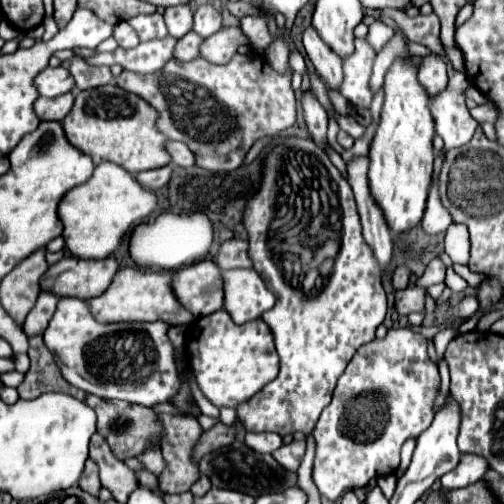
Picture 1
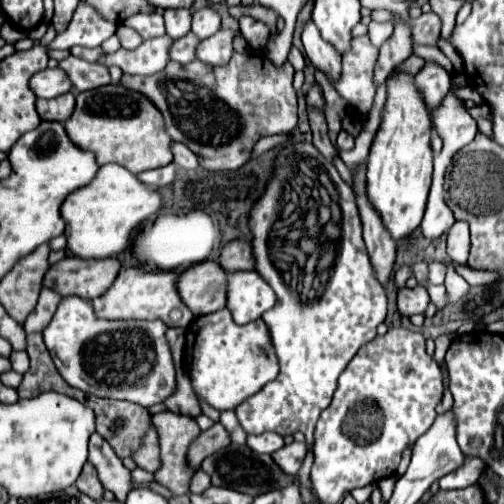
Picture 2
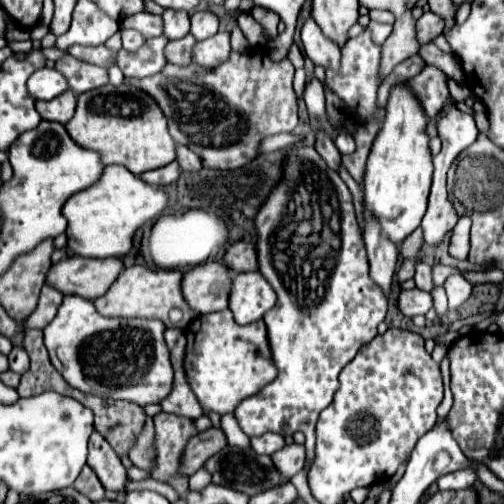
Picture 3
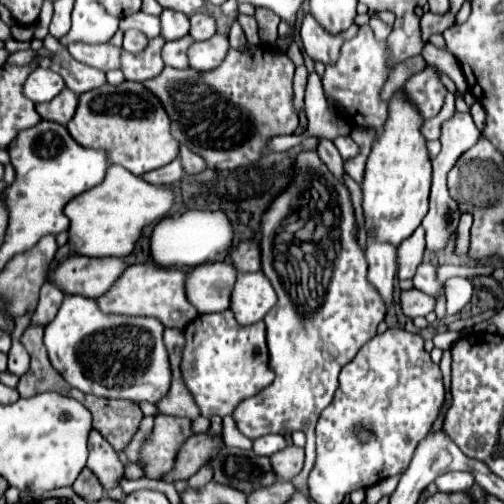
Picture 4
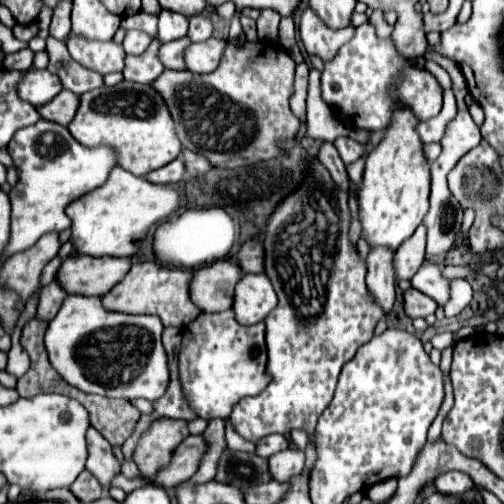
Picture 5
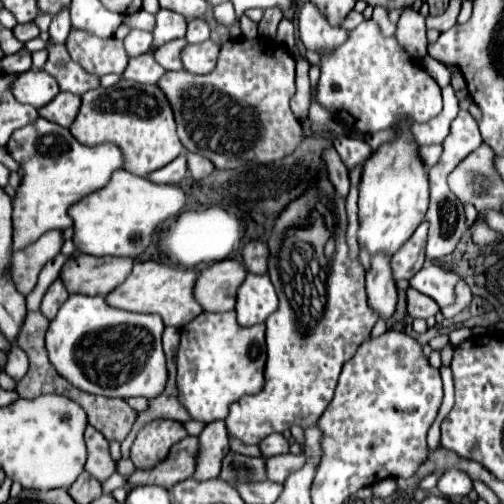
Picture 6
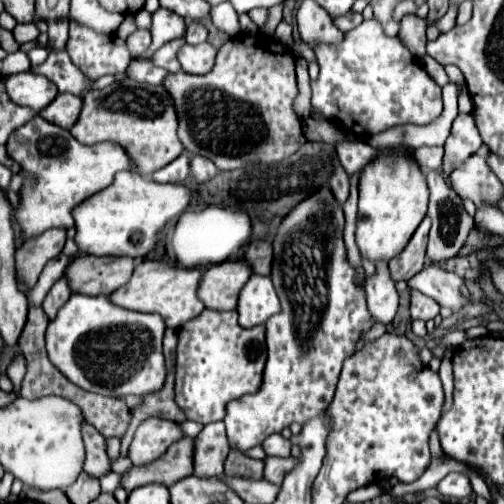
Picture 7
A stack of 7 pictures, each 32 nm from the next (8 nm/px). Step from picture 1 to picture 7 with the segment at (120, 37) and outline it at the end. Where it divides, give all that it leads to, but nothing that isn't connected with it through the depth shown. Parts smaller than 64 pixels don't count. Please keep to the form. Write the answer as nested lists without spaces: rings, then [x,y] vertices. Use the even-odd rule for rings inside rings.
[[[136,30],[136,32],[134,32],[132,36],[128,36],[128,40],[126,40],[128,50],[132,52],[134,58],[146,54],[150,42],[152,42],[152,38],[150,38],[150,32],[148,32],[148,30]]]

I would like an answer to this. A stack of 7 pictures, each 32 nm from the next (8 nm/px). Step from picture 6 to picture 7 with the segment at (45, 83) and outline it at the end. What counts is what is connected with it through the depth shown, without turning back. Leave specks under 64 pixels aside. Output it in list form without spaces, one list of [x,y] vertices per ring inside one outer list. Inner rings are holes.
[[[20,72],[20,74],[10,74],[2,78],[6,92],[14,104],[28,106],[36,114],[42,112],[58,94],[56,86],[48,82],[48,78],[32,74],[32,72]]]

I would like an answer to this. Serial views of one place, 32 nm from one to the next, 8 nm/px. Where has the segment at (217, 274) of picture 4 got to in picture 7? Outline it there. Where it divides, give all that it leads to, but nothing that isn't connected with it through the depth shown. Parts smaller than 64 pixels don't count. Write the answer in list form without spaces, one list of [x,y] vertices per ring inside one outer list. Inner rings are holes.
[[[226,260],[208,268],[200,282],[200,300],[212,310],[234,310],[244,282],[250,280],[252,268],[246,260]]]

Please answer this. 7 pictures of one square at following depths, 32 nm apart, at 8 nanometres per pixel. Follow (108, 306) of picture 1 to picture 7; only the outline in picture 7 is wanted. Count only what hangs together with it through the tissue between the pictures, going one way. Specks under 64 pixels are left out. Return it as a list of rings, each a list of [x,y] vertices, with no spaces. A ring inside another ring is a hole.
[[[144,260],[134,268],[134,274],[128,280],[128,284],[110,294],[110,300],[116,306],[128,310],[160,314],[168,328],[180,328],[184,322],[196,318],[204,310],[204,304],[198,298],[198,286],[202,274],[204,272],[200,268],[184,268],[180,264],[166,260]]]

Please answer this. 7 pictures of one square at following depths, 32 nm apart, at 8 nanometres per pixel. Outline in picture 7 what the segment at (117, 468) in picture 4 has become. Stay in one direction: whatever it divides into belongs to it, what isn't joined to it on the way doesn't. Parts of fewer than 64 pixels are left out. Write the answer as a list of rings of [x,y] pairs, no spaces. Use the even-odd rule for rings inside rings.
[[[82,424],[82,438],[86,446],[86,458],[84,458],[84,472],[90,476],[104,476],[110,472],[110,458],[106,456],[106,440],[104,436],[92,428],[90,424]]]

